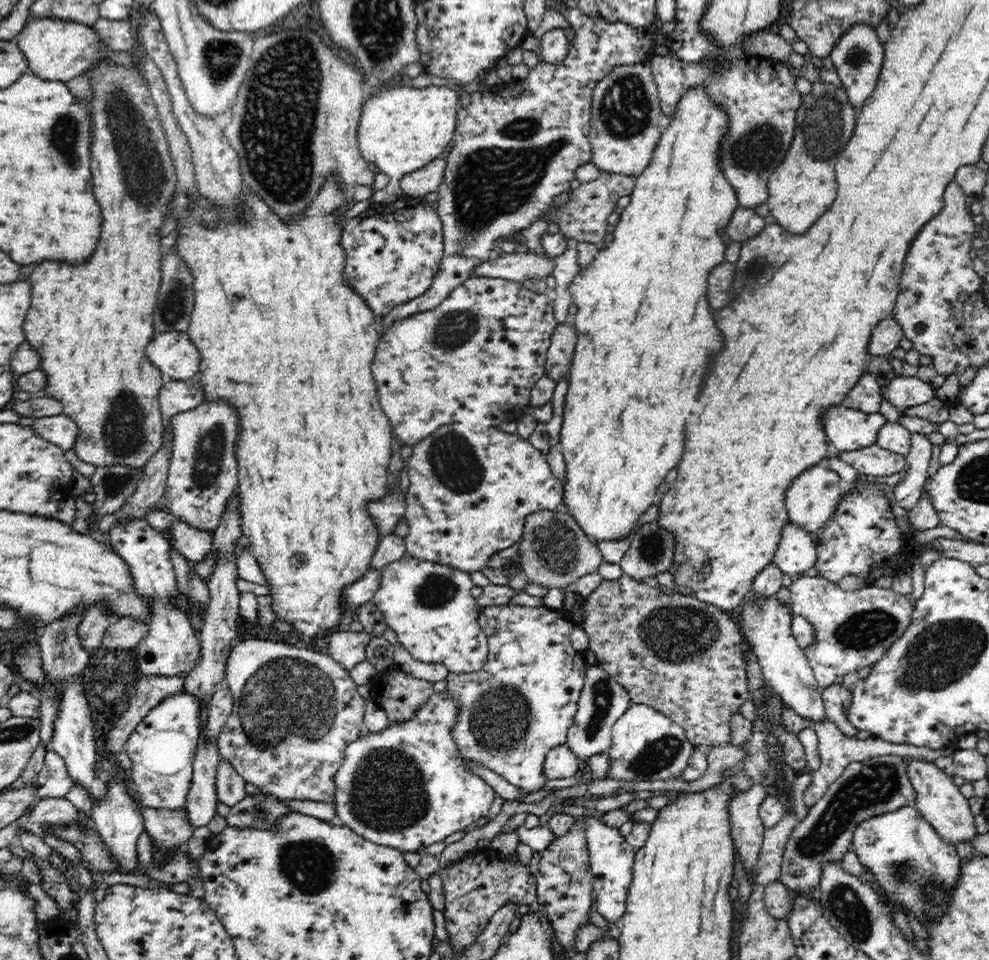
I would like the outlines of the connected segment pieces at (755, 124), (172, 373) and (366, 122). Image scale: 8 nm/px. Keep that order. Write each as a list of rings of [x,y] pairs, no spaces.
[[[672,54],[651,56],[651,69],[658,85],[658,100],[661,111],[670,120],[677,111],[679,100],[692,89],[702,87],[704,93],[716,107],[720,107],[728,118],[728,134],[722,138],[718,160],[724,179],[734,188],[739,207],[754,208],[767,203],[769,191],[767,183],[776,172],[778,164],[784,160],[784,152],[788,152],[794,138],[796,110],[802,104],[802,97],[784,62],[760,55],[740,55],[732,60],[686,62]]]
[[[186,331],[154,335],[146,352],[166,380],[185,381],[199,372],[201,354]]]
[[[396,85],[394,88],[380,88],[378,92],[371,92],[363,102],[361,117],[358,124],[357,141],[362,157],[374,164],[380,171],[390,177],[386,187],[372,190],[373,203],[392,203],[403,197],[400,186],[402,176],[419,170],[430,164],[434,158],[441,157],[453,141],[457,127],[457,110],[459,93],[446,85],[429,85],[424,88]]]

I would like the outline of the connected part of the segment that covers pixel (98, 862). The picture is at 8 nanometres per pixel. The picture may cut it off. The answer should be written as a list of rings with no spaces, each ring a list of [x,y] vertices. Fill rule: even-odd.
[[[72,823],[67,829],[56,829],[54,831],[58,838],[62,836],[64,840],[68,840],[68,842],[72,842],[76,848],[80,848],[82,855],[79,863],[85,865],[95,876],[101,870],[104,872],[116,872],[116,865],[110,861],[110,855],[108,855],[108,847],[102,843],[99,834],[94,834],[92,830],[88,830],[88,828],[84,826],[82,826],[80,830],[77,823]]]

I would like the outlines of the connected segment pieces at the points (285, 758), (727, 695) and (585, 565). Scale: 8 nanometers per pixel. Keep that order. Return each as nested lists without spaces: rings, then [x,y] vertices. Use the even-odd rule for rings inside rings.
[[[254,639],[234,643],[234,648],[232,648],[226,664],[225,682],[232,693],[233,712],[231,713],[231,717],[227,718],[226,724],[222,727],[218,735],[216,743],[219,756],[228,761],[246,783],[252,783],[258,787],[258,790],[262,794],[272,796],[284,802],[288,802],[289,800],[306,800],[334,803],[335,794],[337,793],[337,785],[334,778],[336,778],[336,774],[338,774],[344,762],[345,748],[351,742],[369,733],[363,724],[367,701],[363,700],[358,691],[356,691],[356,683],[353,682],[349,672],[340,666],[340,664],[337,664],[324,651],[313,648],[297,648],[282,641],[275,642],[273,640]]]
[[[626,574],[615,581],[603,580],[592,594],[584,598],[583,604],[586,621],[584,625],[580,626],[590,637],[589,650],[596,656],[598,667],[610,674],[610,677],[613,677],[618,684],[626,689],[630,695],[631,703],[650,706],[674,720],[685,730],[687,739],[696,747],[719,747],[730,743],[730,718],[733,718],[734,714],[739,712],[739,708],[751,697],[746,674],[746,650],[744,649],[746,641],[738,633],[738,626],[727,612],[680,592],[658,591],[658,589],[650,587],[648,583],[636,583]]]
[[[563,503],[554,510],[541,510],[524,518],[524,530],[518,545],[519,564],[529,580],[549,588],[569,589],[582,576],[597,572],[604,562],[602,551],[580,529]]]

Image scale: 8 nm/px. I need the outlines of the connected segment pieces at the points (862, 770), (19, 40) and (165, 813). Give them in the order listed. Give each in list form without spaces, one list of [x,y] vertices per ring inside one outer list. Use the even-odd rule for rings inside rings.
[[[881,756],[862,762],[851,762],[834,783],[830,784],[822,798],[808,808],[806,816],[799,820],[790,832],[784,846],[779,878],[793,893],[808,893],[810,888],[820,884],[820,864],[824,860],[841,860],[842,854],[852,846],[853,834],[860,822],[887,812],[894,812],[903,806],[915,806],[916,793],[910,783],[906,761],[901,756]]]
[[[29,18],[14,42],[28,61],[29,72],[47,81],[68,80],[80,76],[104,54],[104,43],[89,25],[63,18]]]
[[[143,807],[145,831],[152,841],[152,861],[163,867],[176,852],[185,850],[184,845],[192,836],[193,828],[188,823],[185,809],[166,810]]]

